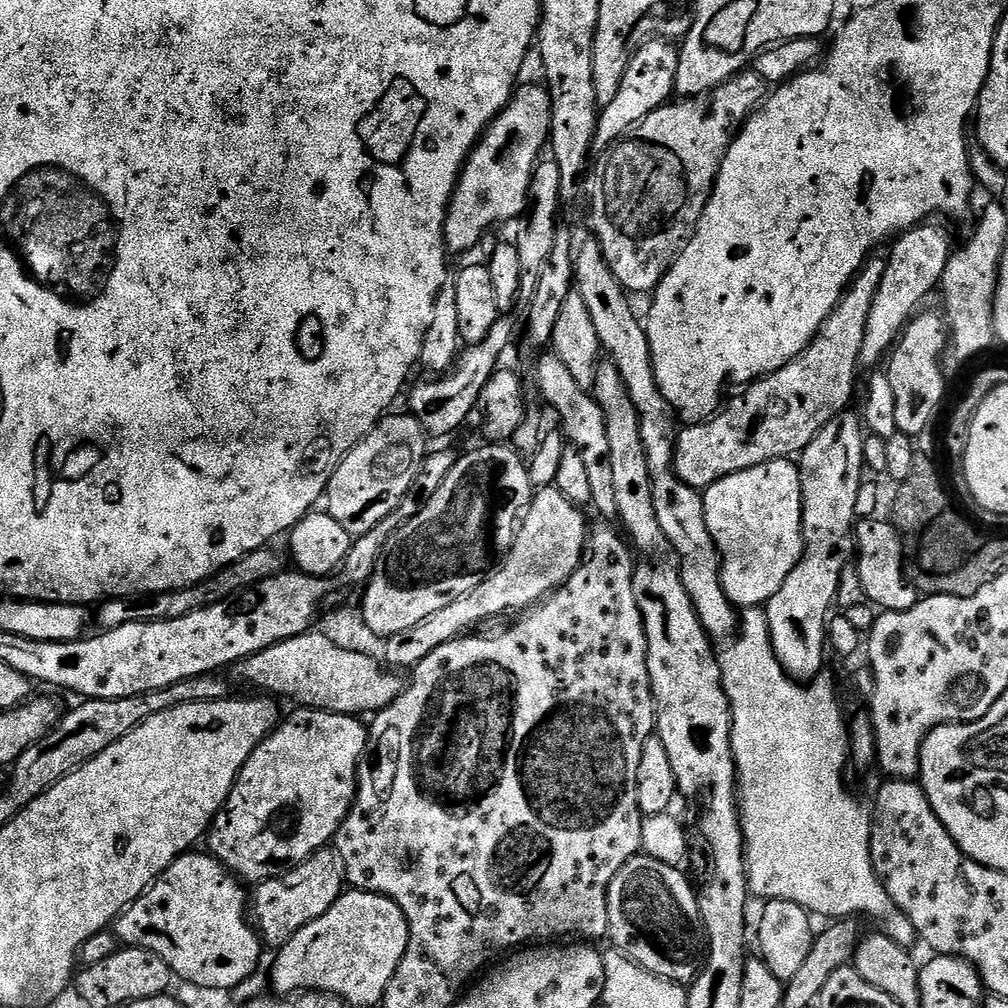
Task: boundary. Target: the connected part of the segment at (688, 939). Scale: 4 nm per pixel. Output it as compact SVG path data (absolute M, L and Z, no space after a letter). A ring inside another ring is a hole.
M639 855L630 858L630 862L626 862L626 866L622 866L622 870L618 870L618 874L614 874L614 882L610 882L610 890L608 891L608 936L613 940L612 944L617 949L631 959L637 966L646 969L650 974L660 976L663 980L674 980L677 982L691 982L695 980L696 975L700 973L704 966L704 957L706 955L706 933L704 931L704 923L700 917L700 901L698 899L697 889L692 889L692 884L686 877L680 873L681 869L675 864L667 864L653 856Z

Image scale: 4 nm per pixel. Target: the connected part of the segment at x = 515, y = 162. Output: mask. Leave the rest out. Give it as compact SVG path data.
M521 83L513 92L510 102L492 120L492 125L485 130L480 141L472 147L472 153L464 163L464 169L456 183L452 201L448 203L448 213L444 223L444 244L453 257L468 252L480 244L480 239L495 224L504 224L507 220L516 220L525 215L530 207L528 191L532 185L532 175L536 165L542 159L540 151L545 150L551 134L552 106L549 91L543 83Z

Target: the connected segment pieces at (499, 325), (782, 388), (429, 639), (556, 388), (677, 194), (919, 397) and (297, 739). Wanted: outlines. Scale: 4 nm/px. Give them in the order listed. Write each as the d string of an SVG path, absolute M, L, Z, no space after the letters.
M508 314L501 315L481 344L467 345L447 372L439 378L428 378L425 384L420 384L413 390L411 415L415 416L429 437L448 436L451 432L458 431L467 422L468 415L477 411L482 390L497 370L496 359L512 344L512 335L516 332L512 318Z
M879 254L865 263L803 354L769 376L741 387L744 389L737 396L729 395L707 420L679 429L674 467L680 479L691 488L703 490L730 474L771 460L799 457L814 437L851 405L848 403L856 388L856 371L862 368L860 355L866 321L870 319L870 306L874 306L874 296L887 265L887 259Z
M541 487L532 497L532 504L520 523L516 541L512 543L507 556L499 561L500 569L497 572L495 569L479 586L470 590L470 594L430 614L430 618L418 622L418 626L410 626L410 630L402 630L399 634L387 637L383 641L383 663L392 670L415 669L427 656L434 654L438 646L446 646L446 642L461 639L465 634L479 629L476 628L479 624L495 616L504 616L507 612L519 613L539 605L580 569L590 535L590 524L584 521L580 512L583 512L581 505L572 502L559 488Z
M544 354L536 364L536 384L544 395L544 400L556 411L560 419L567 443L580 450L582 460L586 462L586 474L590 477L591 507L597 508L604 516L617 515L614 492L614 465L610 452L610 434L606 432L606 418L602 406L598 406L591 391L578 386L570 370L563 365L555 354Z
M745 70L739 72L737 76L730 77L726 83L719 84L711 92L706 92L702 96L680 98L675 102L664 104L658 110L654 110L654 114L646 117L641 124L633 126L613 148L608 149L606 155L603 157L603 160L605 159L604 169L600 172L600 193L597 194L596 201L592 204L592 224L596 227L594 229L594 235L604 248L604 256L608 259L610 270L618 278L618 282L629 293L655 293L656 287L663 282L664 275L671 270L674 261L686 250L690 238L694 238L694 234L698 230L698 222L704 216L708 199L712 196L712 187L716 185L720 167L728 153L728 147L732 145L733 140L736 139L737 132L743 128L744 123L748 121L748 117L764 103L765 99L766 85L764 79L755 70Z
M923 312L909 320L886 366L894 390L897 432L913 438L919 438L931 426L944 400L944 372L940 369L940 359L944 356L944 347L948 348L950 344L950 329L945 317Z
M303 706L297 707L295 710L297 712L292 712L289 716L287 713L280 723L269 732L267 738L262 740L257 748L252 751L250 758L244 763L238 775L236 775L236 781L228 795L226 810L222 810L217 814L206 836L207 851L215 856L217 860L221 860L223 864L226 864L229 870L235 876L239 876L241 881L244 882L249 882L248 880L259 882L269 880L275 876L283 876L289 868L294 868L306 858L313 856L319 848L325 847L335 837L336 833L340 831L340 827L344 825L344 820L347 819L349 812L352 811L352 805L356 803L356 790L362 761L370 748L369 725L365 721L363 724L363 719L347 716L341 712L324 712L320 708L305 708Z

